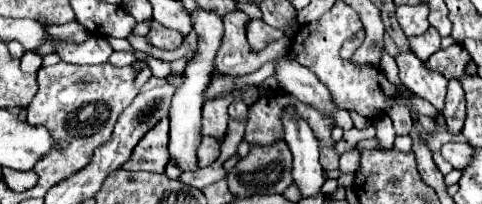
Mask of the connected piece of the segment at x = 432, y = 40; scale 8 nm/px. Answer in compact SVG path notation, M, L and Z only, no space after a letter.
M430 27L424 35L418 35L418 37L412 37L410 39L410 49L422 59L426 61L432 53L436 53L440 49L440 35L436 33L434 27Z

